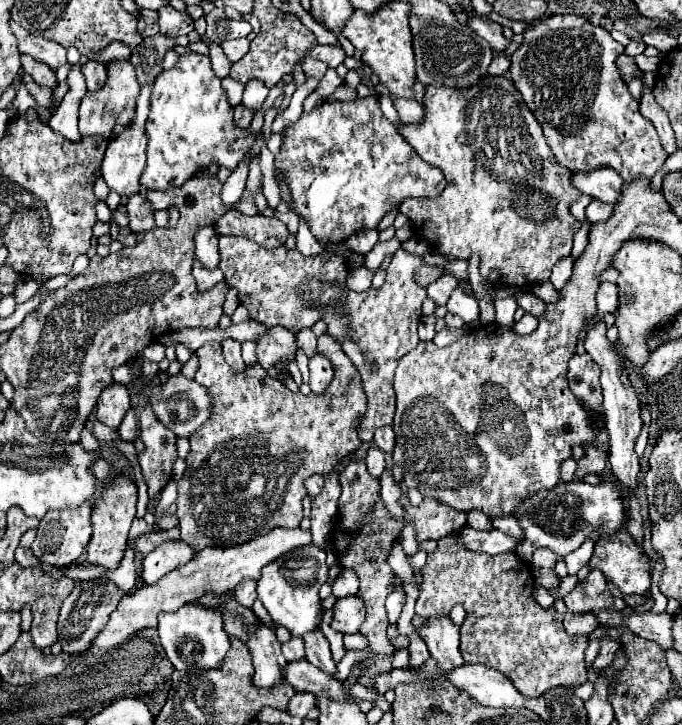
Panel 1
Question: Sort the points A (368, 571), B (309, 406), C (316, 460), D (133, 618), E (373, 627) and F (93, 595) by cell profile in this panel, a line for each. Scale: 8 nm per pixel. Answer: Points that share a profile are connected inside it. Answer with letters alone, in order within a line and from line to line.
A E
B C
D
F

